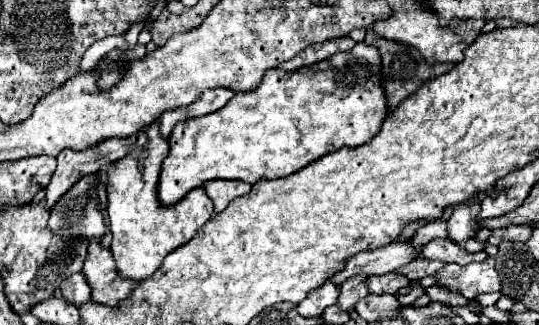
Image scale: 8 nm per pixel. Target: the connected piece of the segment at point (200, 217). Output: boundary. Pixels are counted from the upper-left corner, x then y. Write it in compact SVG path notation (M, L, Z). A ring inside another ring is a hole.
M155 120L149 128L145 128L149 142L145 150L133 150L123 160L119 160L109 170L109 222L111 222L111 252L117 264L117 272L121 278L129 278L133 282L141 282L149 278L163 262L163 258L187 244L195 232L213 216L213 204L203 188L191 190L177 206L165 208L157 202L157 178L161 170L163 156L167 156L169 146L167 140L159 134L159 120Z

